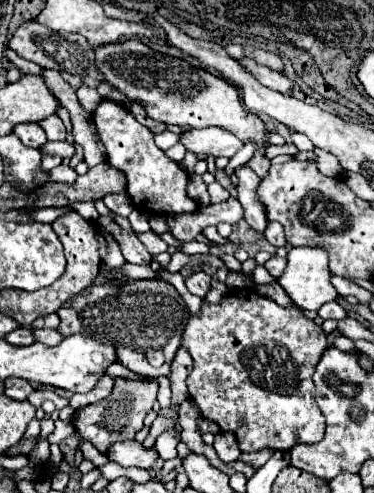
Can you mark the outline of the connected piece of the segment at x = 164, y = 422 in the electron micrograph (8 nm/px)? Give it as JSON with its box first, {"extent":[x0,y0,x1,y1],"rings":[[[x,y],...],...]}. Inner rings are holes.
{"extent":[144,417,178,447],"rings":[[[156,417],[156,421],[152,423],[152,429],[150,429],[150,433],[148,433],[148,437],[144,439],[144,447],[152,447],[154,445],[154,441],[158,439],[158,435],[160,433],[164,433],[164,431],[168,431],[168,429],[174,429],[178,423],[176,423],[176,419],[172,419],[172,417]]]}

